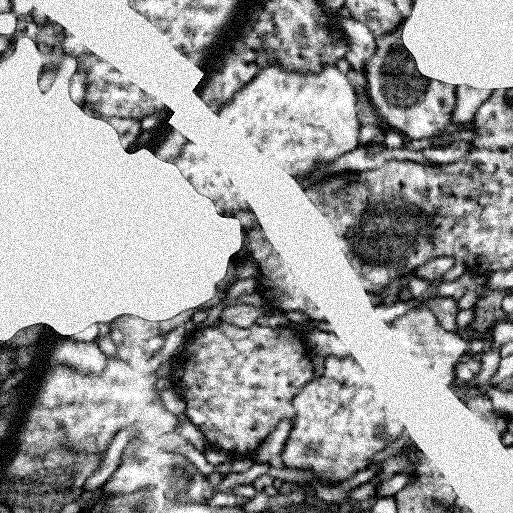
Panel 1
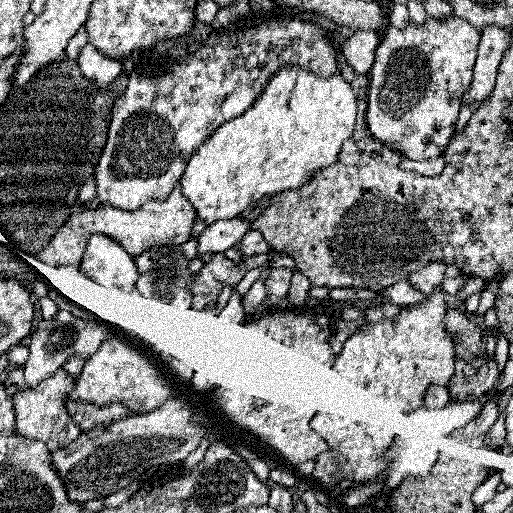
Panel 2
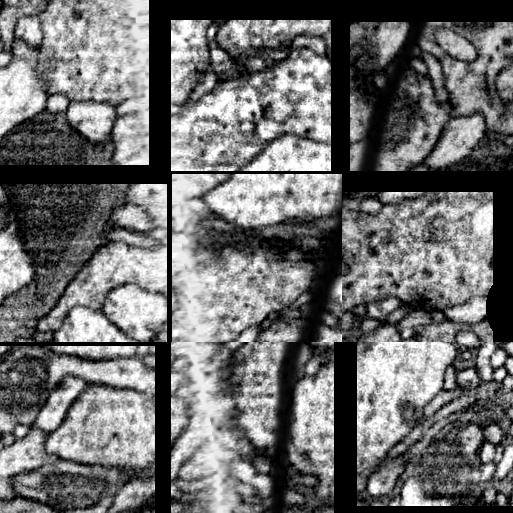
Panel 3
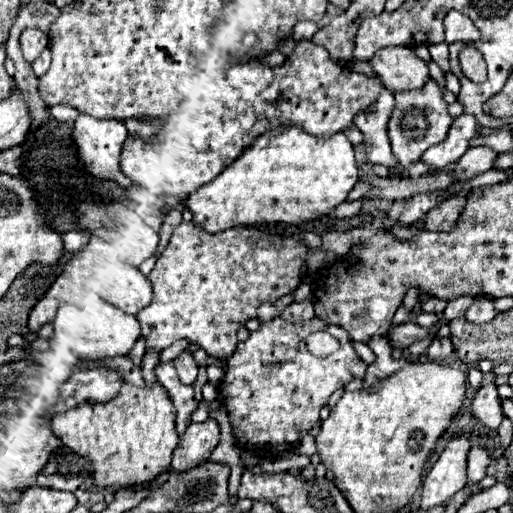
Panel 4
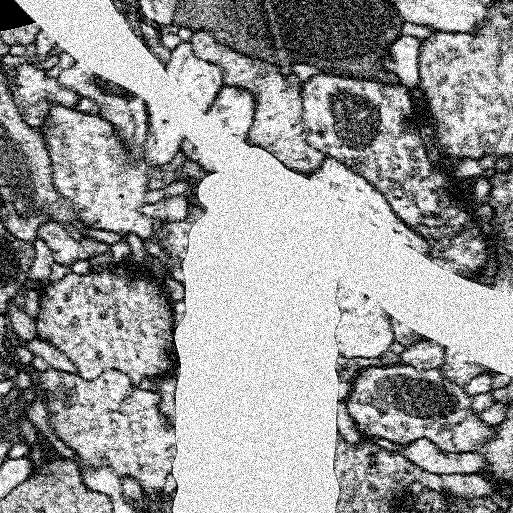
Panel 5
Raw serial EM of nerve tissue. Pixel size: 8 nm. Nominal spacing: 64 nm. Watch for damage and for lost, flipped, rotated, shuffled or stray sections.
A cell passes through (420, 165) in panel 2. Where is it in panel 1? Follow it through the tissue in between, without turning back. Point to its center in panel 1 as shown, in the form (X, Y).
(443, 155)

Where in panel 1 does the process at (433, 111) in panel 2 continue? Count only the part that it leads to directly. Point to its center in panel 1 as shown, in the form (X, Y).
(412, 88)

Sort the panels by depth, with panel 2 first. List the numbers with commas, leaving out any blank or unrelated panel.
2, 5, 1, 3, 4

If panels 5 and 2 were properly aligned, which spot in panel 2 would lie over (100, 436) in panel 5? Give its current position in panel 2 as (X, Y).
(381, 439)

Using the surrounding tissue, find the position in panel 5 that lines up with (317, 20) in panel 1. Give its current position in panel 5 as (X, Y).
(467, 271)

